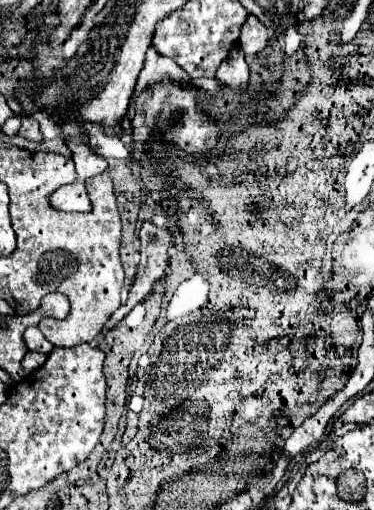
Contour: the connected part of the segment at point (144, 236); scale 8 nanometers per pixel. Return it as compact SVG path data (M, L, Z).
M142 223L140 227L140 267L138 267L138 275L130 287L128 293L128 301L110 317L116 319L116 315L128 315L130 309L140 303L146 295L150 295L152 287L156 281L160 281L164 277L164 271L168 267L168 251L172 247L172 233L170 229L160 229L154 223Z

